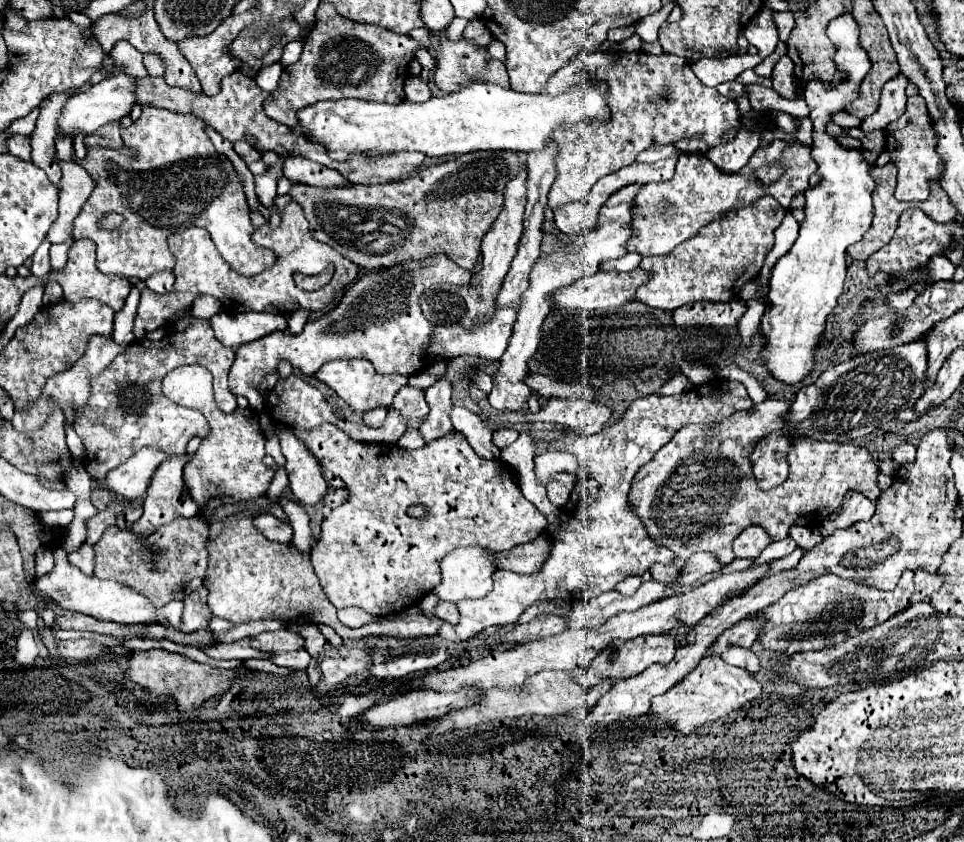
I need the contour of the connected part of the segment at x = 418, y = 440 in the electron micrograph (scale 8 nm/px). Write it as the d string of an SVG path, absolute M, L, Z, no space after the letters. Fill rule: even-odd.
M408 429L408 431L400 437L398 445L400 445L400 447L408 447L408 449L420 449L420 447L426 445L426 441L424 441L424 437L422 437L422 433L420 433L418 429Z

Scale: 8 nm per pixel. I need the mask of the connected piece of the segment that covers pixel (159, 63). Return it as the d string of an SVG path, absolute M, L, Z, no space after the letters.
M146 53L144 55L144 65L146 65L150 75L162 75L166 71L166 65L164 65L162 57L158 57L156 53Z

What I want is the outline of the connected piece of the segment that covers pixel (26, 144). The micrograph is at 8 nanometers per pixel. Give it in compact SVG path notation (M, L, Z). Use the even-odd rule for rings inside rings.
M15 134L7 140L9 153L20 157L25 161L31 161L31 145L30 137L25 135Z

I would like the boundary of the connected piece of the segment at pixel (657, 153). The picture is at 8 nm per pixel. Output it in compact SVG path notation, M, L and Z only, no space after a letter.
M656 145L646 149L646 153L642 153L638 157L638 161L658 161L658 159L668 159L668 157L680 157L684 151L680 151L676 145Z

